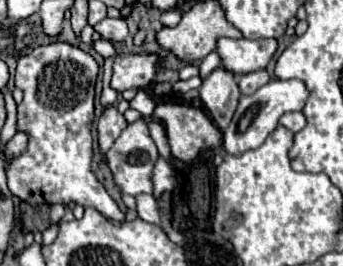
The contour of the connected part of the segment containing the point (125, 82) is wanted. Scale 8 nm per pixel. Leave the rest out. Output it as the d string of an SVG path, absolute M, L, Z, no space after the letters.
M132 53L116 55L112 63L110 87L116 89L118 93L134 87L144 89L154 79L158 63L160 61L156 55L132 55Z

